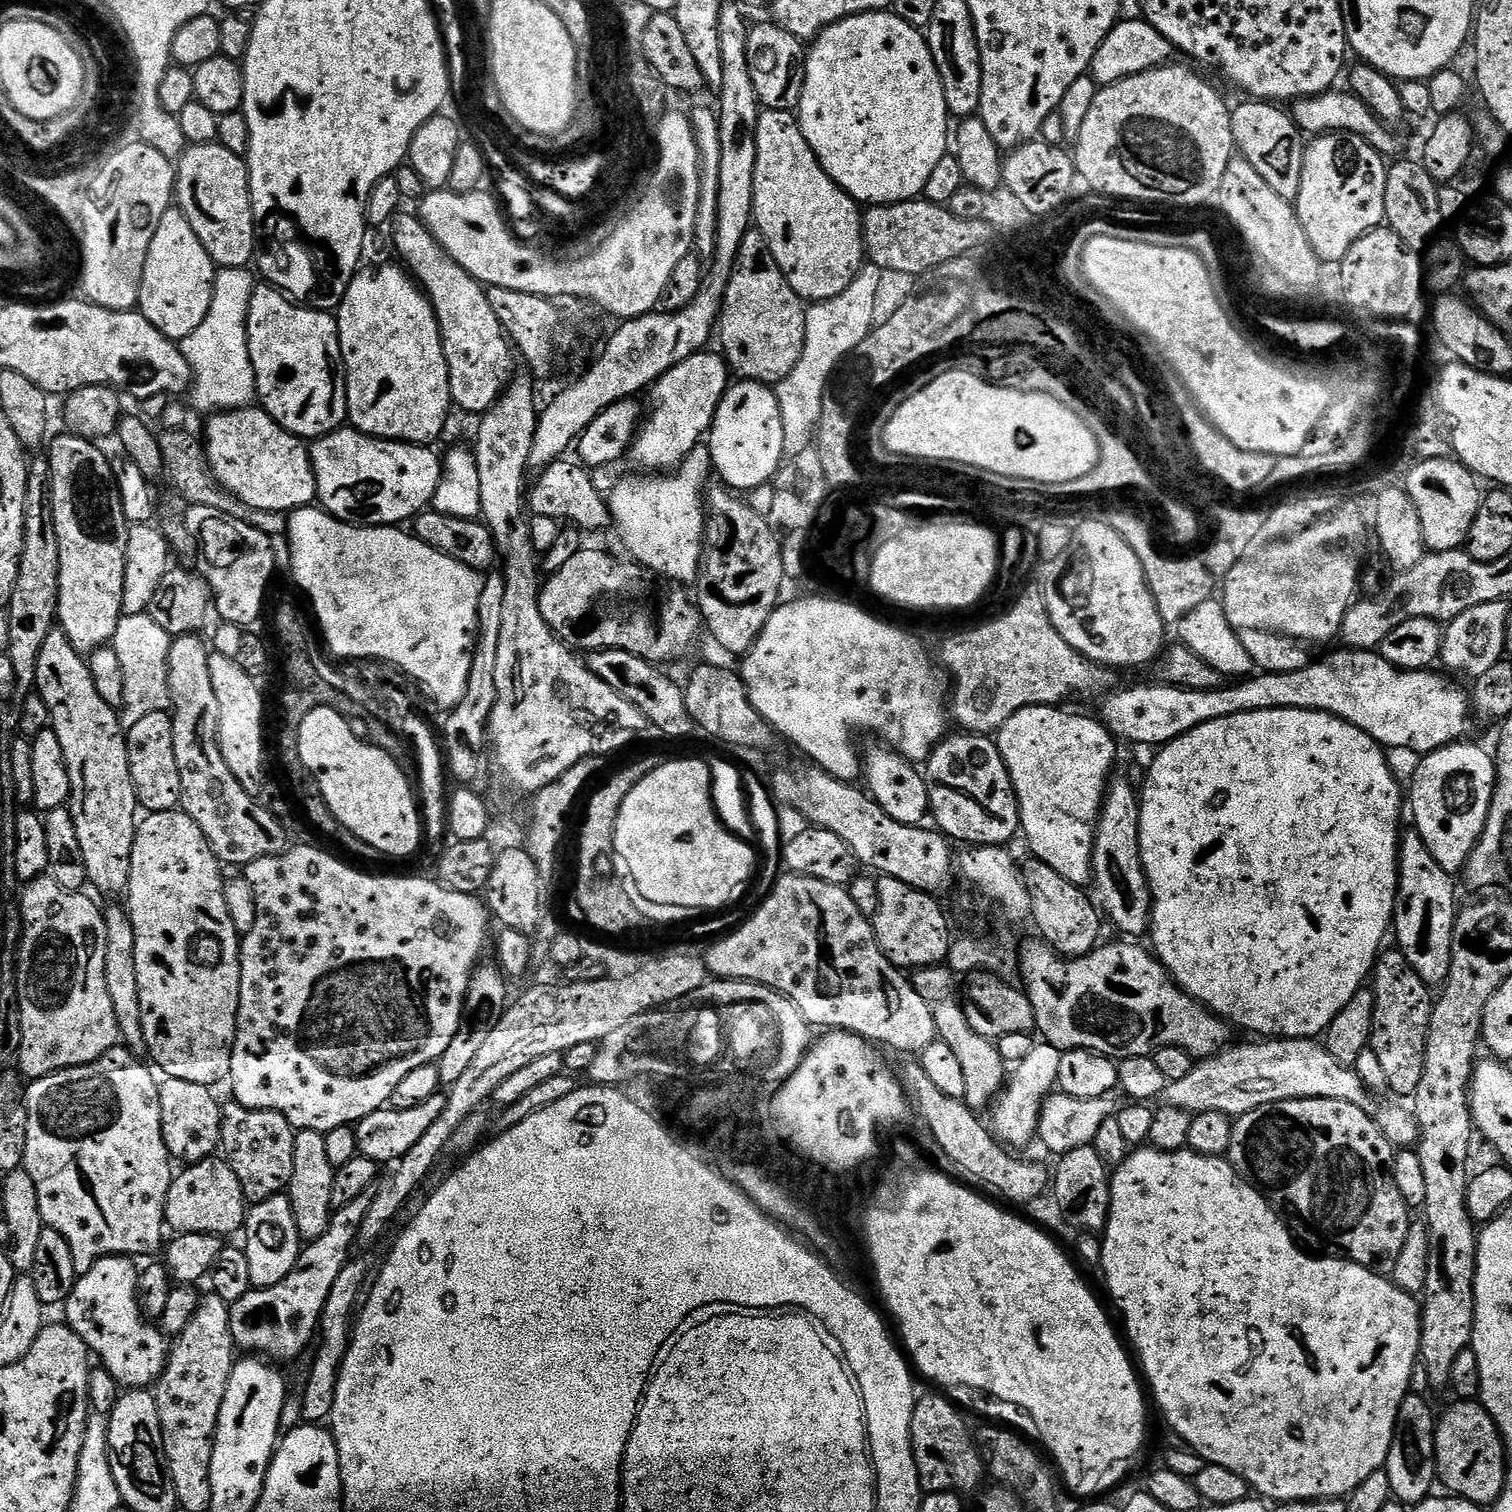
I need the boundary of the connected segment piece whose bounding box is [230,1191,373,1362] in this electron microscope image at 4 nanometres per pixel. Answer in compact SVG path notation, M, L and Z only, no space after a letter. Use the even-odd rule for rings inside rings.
M371 1191L363 1192L350 1202L350 1206L335 1209L326 1234L317 1240L307 1241L301 1247L296 1265L286 1278L282 1278L282 1282L250 1291L230 1305L230 1330L241 1353L280 1362L276 1360L298 1359L307 1350L308 1343L310 1348L317 1339L322 1310L326 1306L326 1298L330 1298L330 1289L348 1264L348 1251L357 1247L362 1218L366 1218L366 1210L370 1210L372 1197Z

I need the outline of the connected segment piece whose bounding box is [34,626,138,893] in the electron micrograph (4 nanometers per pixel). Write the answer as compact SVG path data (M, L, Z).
M59 626L50 629L38 653L34 688L42 702L46 702L46 710L50 710L51 730L58 734L62 754L66 754L72 787L70 811L74 818L74 830L78 830L78 846L82 846L82 862L86 866L88 884L100 892L123 893L130 878L130 858L138 827L138 805L130 774L126 731L120 725L117 709L109 706L99 696L98 690L94 690L94 678L88 669L87 659L72 645L68 635Z

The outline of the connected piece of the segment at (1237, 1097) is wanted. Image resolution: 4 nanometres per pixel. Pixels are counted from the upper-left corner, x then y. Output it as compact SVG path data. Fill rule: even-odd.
M1268 1038L1256 1043L1260 1044L1229 1046L1218 1056L1193 1063L1186 1078L1173 1080L1165 1088L1163 1103L1193 1114L1221 1112L1239 1118L1258 1106L1317 1096L1350 1102L1350 1106L1358 1106L1367 1113L1373 1111L1373 1093L1368 1091L1355 1067L1337 1062L1323 1043L1312 1038Z

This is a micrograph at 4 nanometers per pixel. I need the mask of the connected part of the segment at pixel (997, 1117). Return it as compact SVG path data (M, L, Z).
M1040 1042L1035 1045L1024 1061L1015 1065L1013 1072L1016 1073L1013 1076L1011 1073L1007 1077L1003 1091L996 1097L990 1112L992 1114L991 1131L1001 1144L1011 1146L1013 1149L1024 1148L1031 1140L1037 1139L1040 1131L1040 1112L1044 1109L1045 1100L1057 1087L1056 1079L1061 1055L1060 1049L1055 1048L1054 1045Z

